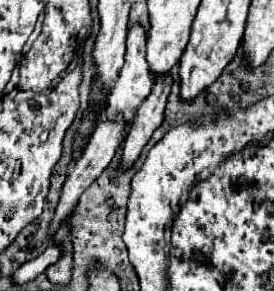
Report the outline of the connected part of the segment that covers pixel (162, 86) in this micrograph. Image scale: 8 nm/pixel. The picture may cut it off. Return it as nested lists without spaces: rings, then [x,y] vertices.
[[[157,78],[157,82],[153,84],[151,94],[143,100],[141,108],[137,110],[133,124],[127,130],[125,142],[123,142],[123,156],[121,156],[121,164],[125,164],[125,168],[131,168],[135,164],[135,160],[139,158],[141,150],[145,148],[145,144],[149,142],[151,134],[155,132],[155,128],[163,122],[165,116],[165,104],[167,104],[167,96],[171,90],[171,78]]]

